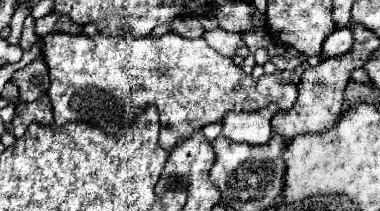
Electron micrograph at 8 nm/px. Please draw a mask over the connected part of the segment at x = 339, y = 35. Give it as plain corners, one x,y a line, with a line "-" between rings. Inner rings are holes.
336,28
322,44
322,52
326,56
342,56
348,54
352,50
354,38
352,38
352,30
350,28

